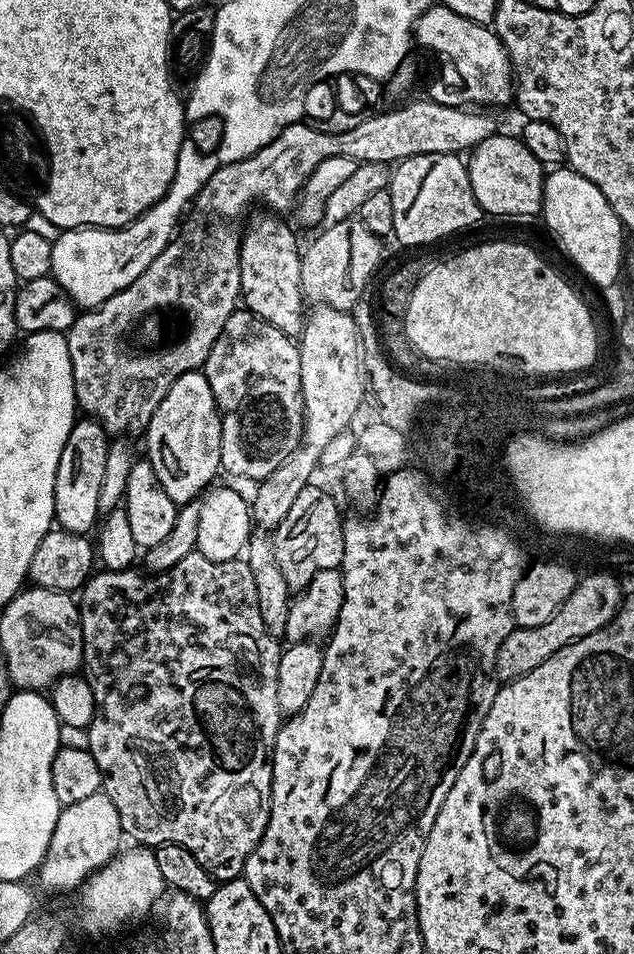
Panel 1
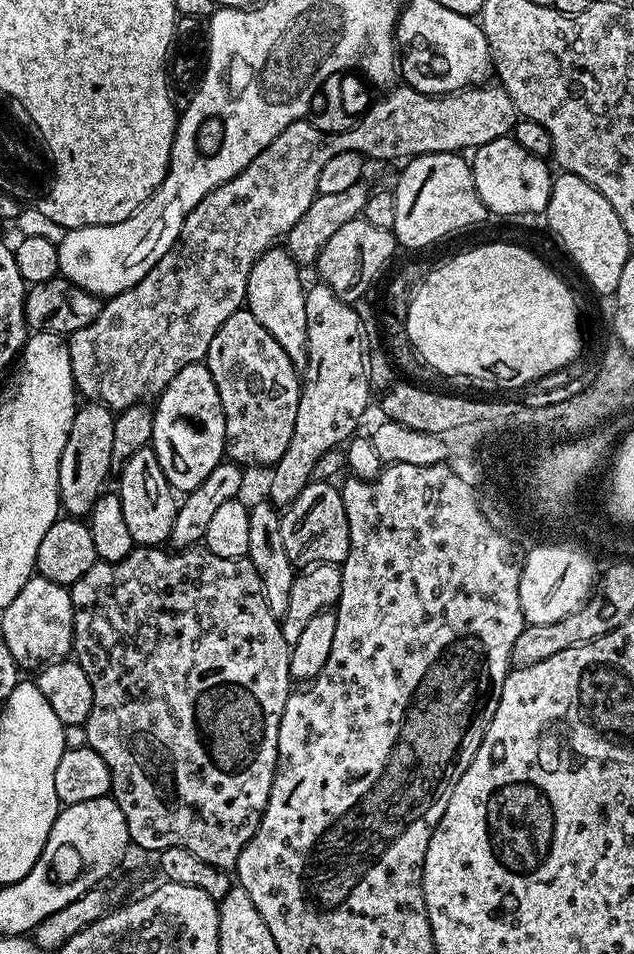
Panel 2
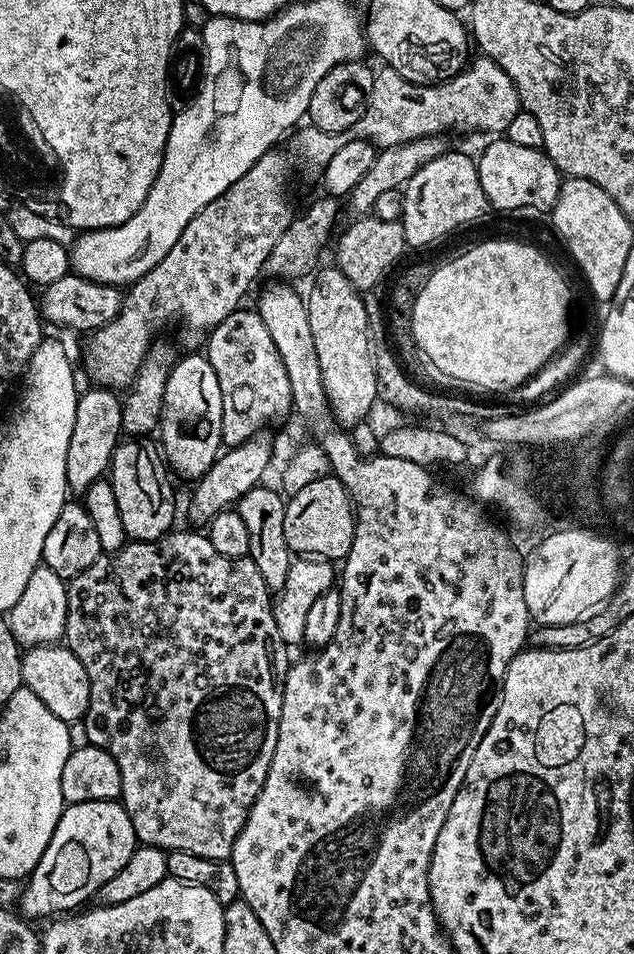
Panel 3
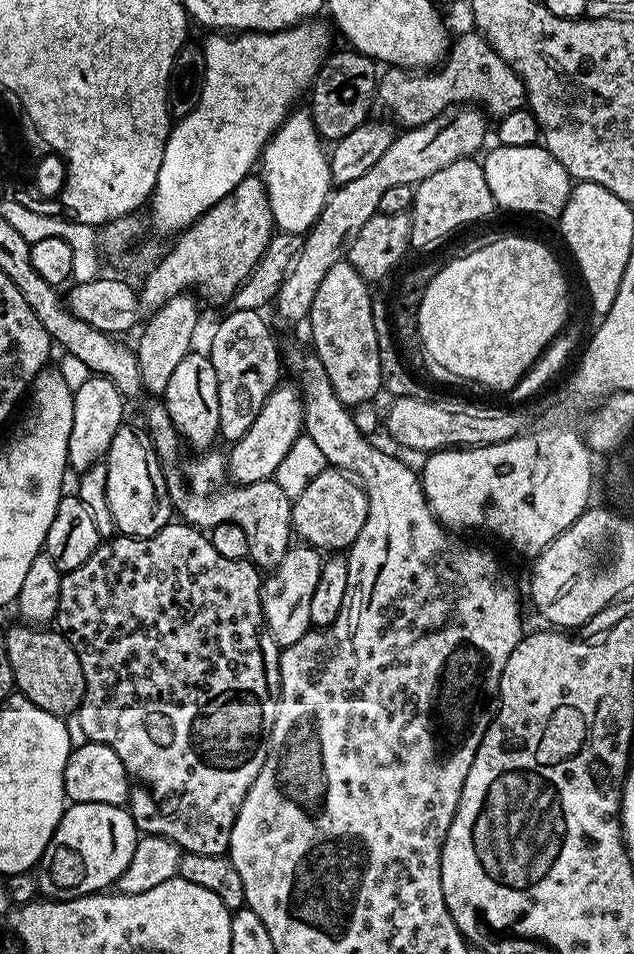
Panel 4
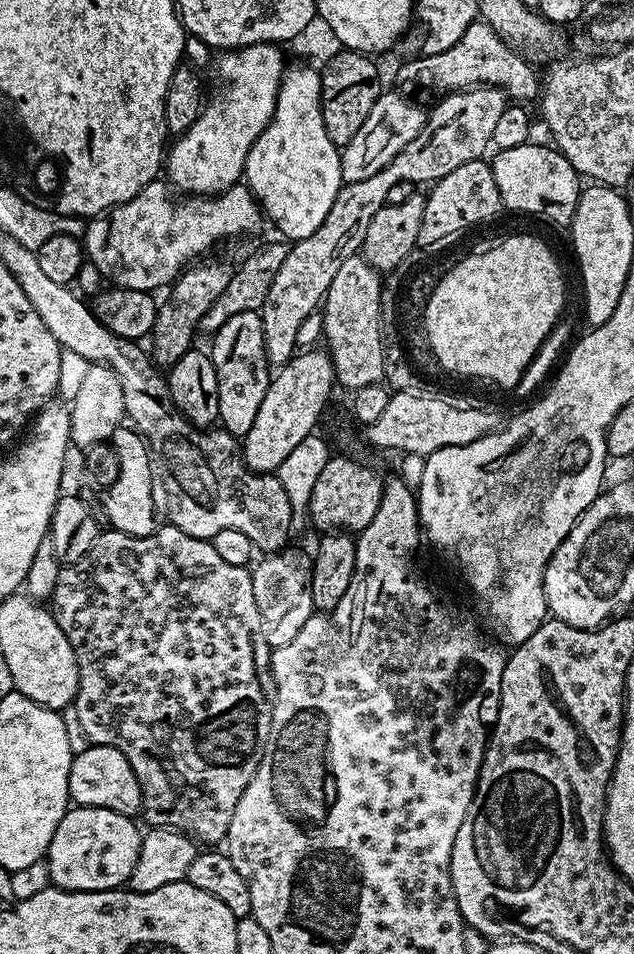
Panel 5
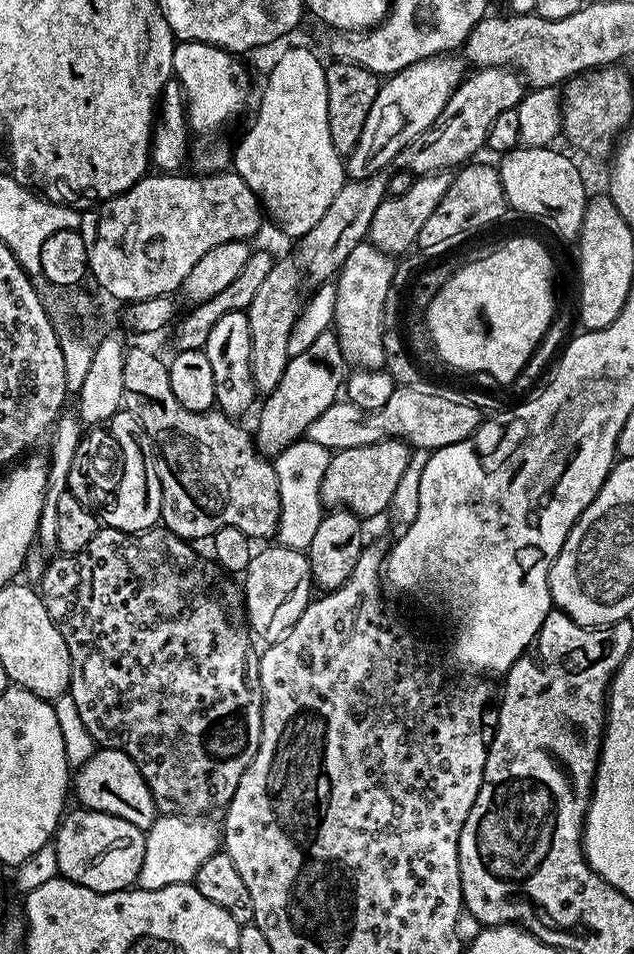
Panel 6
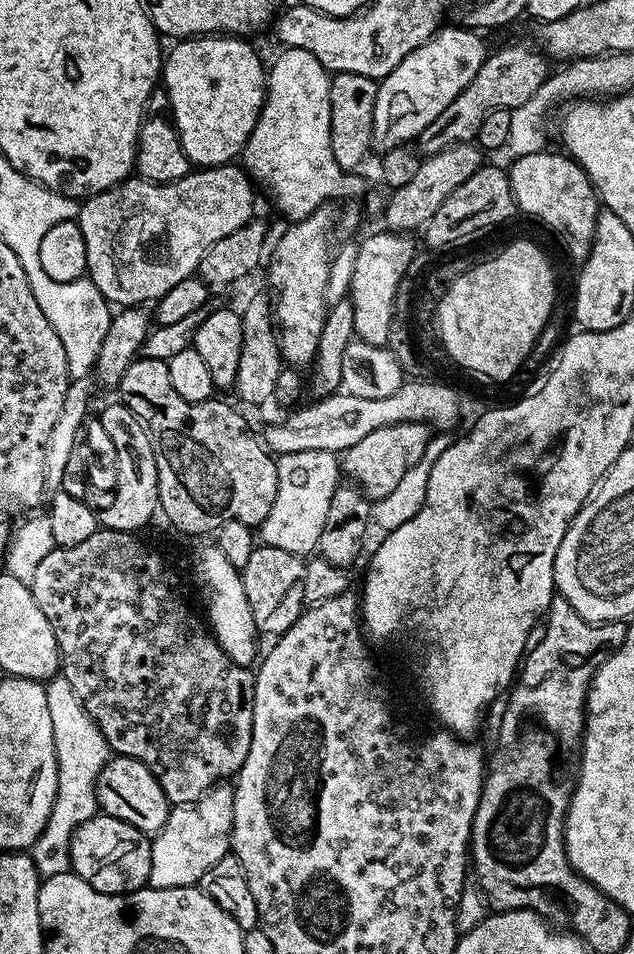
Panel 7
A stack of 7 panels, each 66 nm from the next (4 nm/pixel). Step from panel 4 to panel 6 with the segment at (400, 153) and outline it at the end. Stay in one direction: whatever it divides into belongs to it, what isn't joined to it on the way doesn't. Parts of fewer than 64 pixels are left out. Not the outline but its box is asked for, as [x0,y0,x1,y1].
[246,66,526,394]

